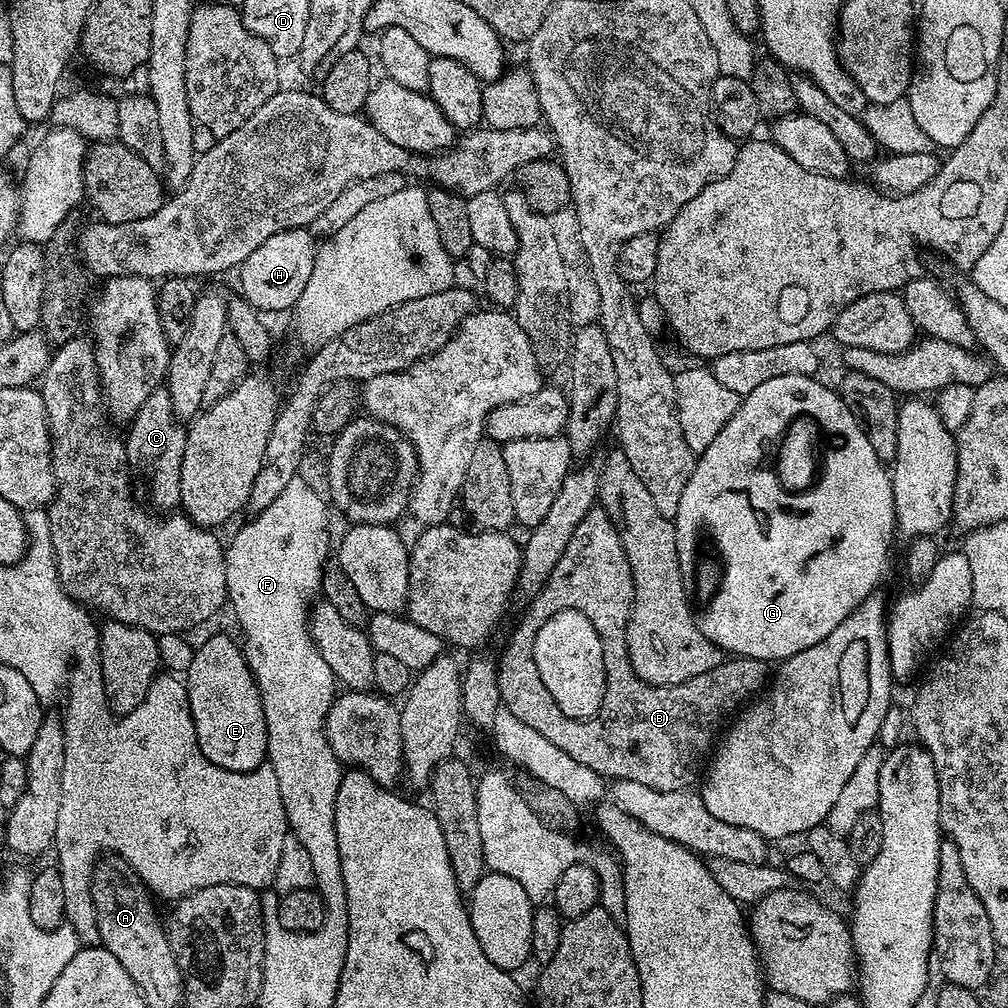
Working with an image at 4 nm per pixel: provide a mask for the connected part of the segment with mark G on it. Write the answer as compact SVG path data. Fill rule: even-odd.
M786 374L782 378L770 378L770 382L762 382L762 386L750 390L750 394L743 397L738 406L738 410L734 414L734 418L730 418L730 422L726 422L726 426L722 426L722 434L718 434L718 438L714 438L714 442L710 442L710 446L706 446L706 450L699 453L694 470L690 474L690 482L686 482L686 490L682 490L682 502L678 502L678 514L674 521L676 525L676 541L678 542L678 562L682 570L682 582L684 589L688 592L688 599L694 605L694 615L696 617L696 625L702 635L710 642L714 642L725 653L731 654L733 657L748 657L750 659L758 659L765 662L783 662L788 660L794 654L798 654L802 650L806 650L809 646L814 646L818 642L822 642L830 634L830 630L834 630L834 626L838 626L841 622L860 605L867 596L873 595L877 591L876 588L880 584L880 579L888 572L888 563L892 560L892 535L897 535L896 526L896 510L894 508L894 494L892 493L892 477L889 469L886 467L885 461L878 458L878 454L874 454L874 446L870 446L870 438L866 438L863 426L854 418L854 414L850 414L850 410L846 406L846 402L842 402L839 391L827 388L824 384L819 384L819 379L811 376L795 376L794 374ZM799 416L811 416L817 424L820 425L820 431L826 437L826 443L822 448L822 463L818 468L818 475L811 488L803 492L790 492L788 489L780 485L780 480L776 476L776 453L780 447L780 439L784 437L784 432L790 426L792 420L796 420Z

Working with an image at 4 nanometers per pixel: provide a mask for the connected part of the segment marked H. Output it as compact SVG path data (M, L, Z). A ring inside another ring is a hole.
M308 228L282 230L274 234L274 238L266 238L266 242L262 242L262 246L240 264L239 295L261 314L287 313L296 307L298 298L302 298L302 290L306 290L306 282L314 270L317 247L317 241Z

